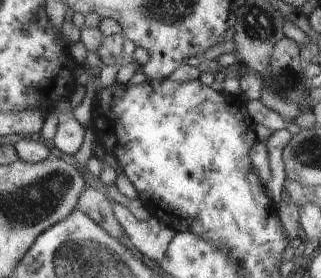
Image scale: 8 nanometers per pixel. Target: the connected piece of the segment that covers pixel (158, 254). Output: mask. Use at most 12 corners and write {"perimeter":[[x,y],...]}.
{"perimeter":[[113,203],[114,216],[138,251],[156,262],[176,231],[151,216],[138,220]]}

